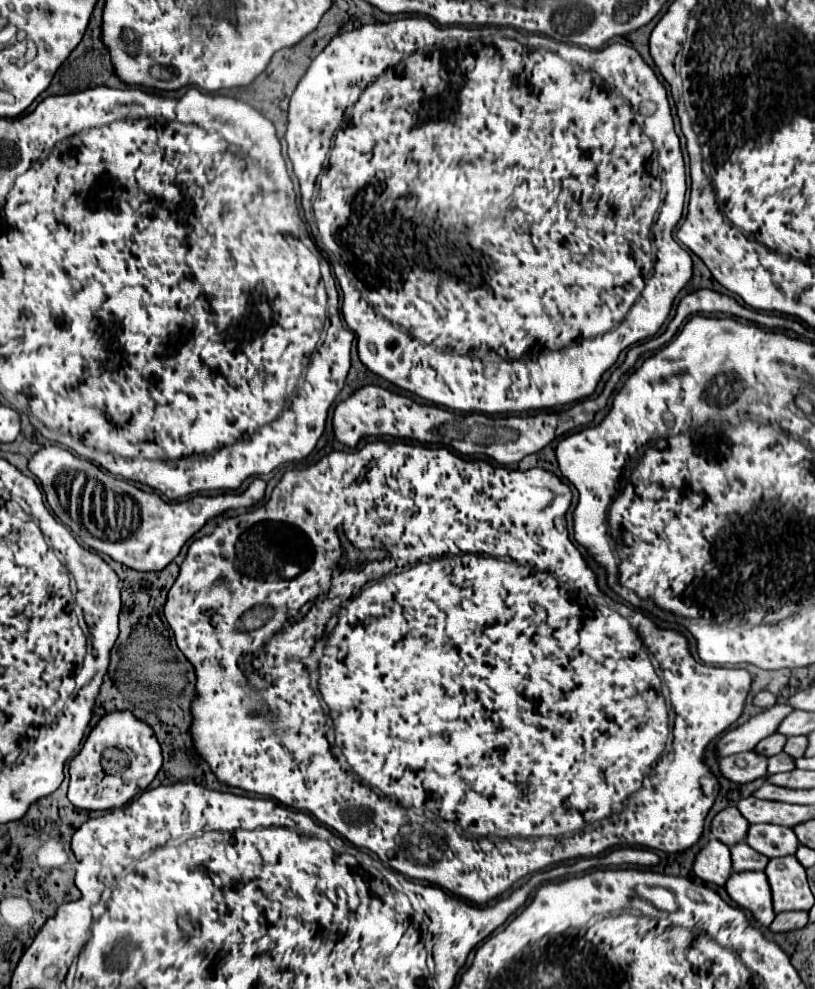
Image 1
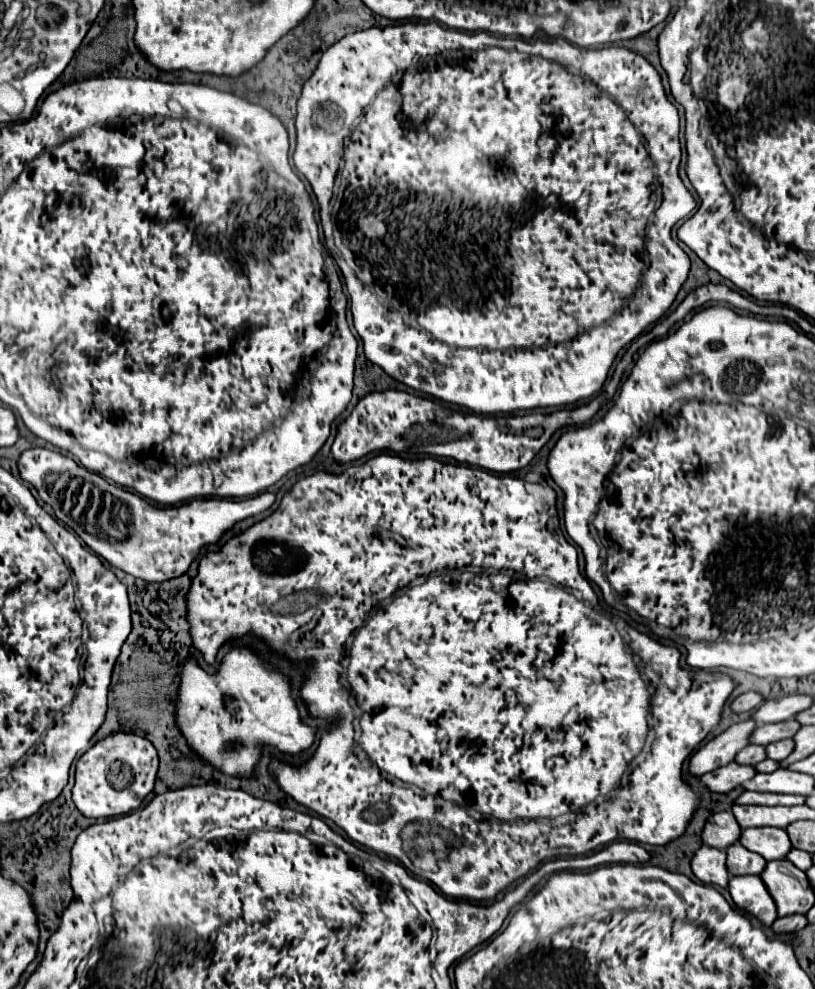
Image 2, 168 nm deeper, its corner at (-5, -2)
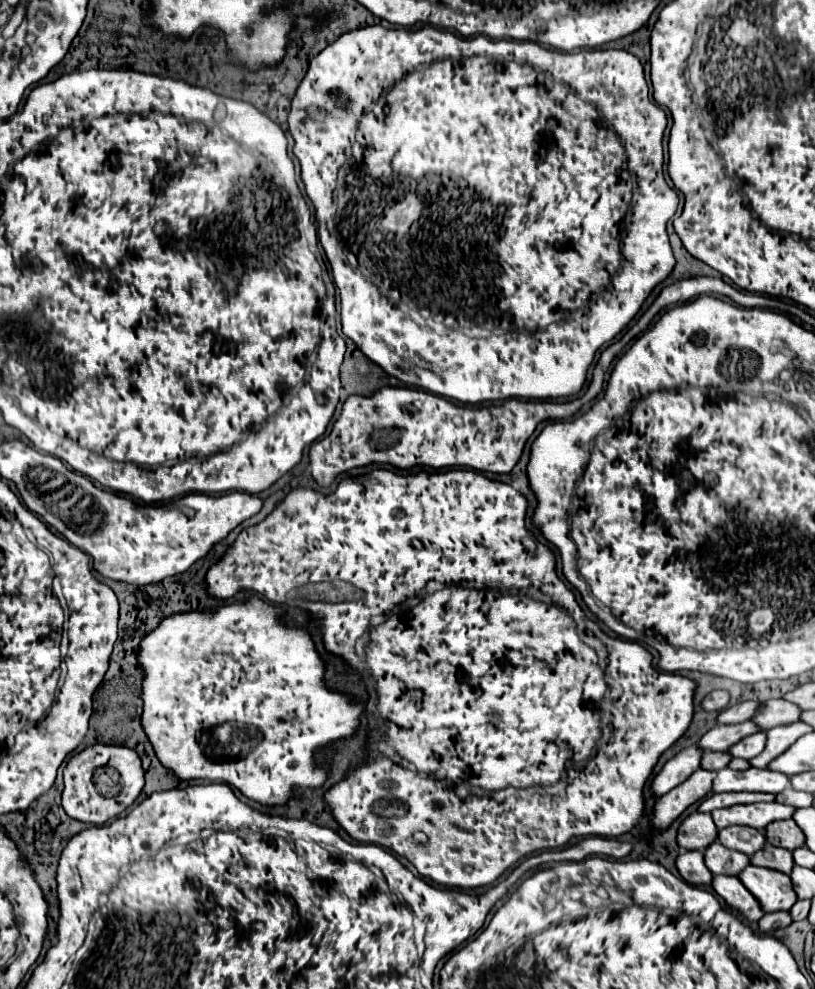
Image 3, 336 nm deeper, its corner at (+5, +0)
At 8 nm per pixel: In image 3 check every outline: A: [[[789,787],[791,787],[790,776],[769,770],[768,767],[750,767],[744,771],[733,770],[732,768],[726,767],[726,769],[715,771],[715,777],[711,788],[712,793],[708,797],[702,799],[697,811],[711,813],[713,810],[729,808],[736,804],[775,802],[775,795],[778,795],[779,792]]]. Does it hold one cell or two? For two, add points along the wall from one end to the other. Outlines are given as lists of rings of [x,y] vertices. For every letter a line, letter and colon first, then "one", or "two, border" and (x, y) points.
A: two, border (712, 792), (744, 790), (770, 792), (774, 795)

